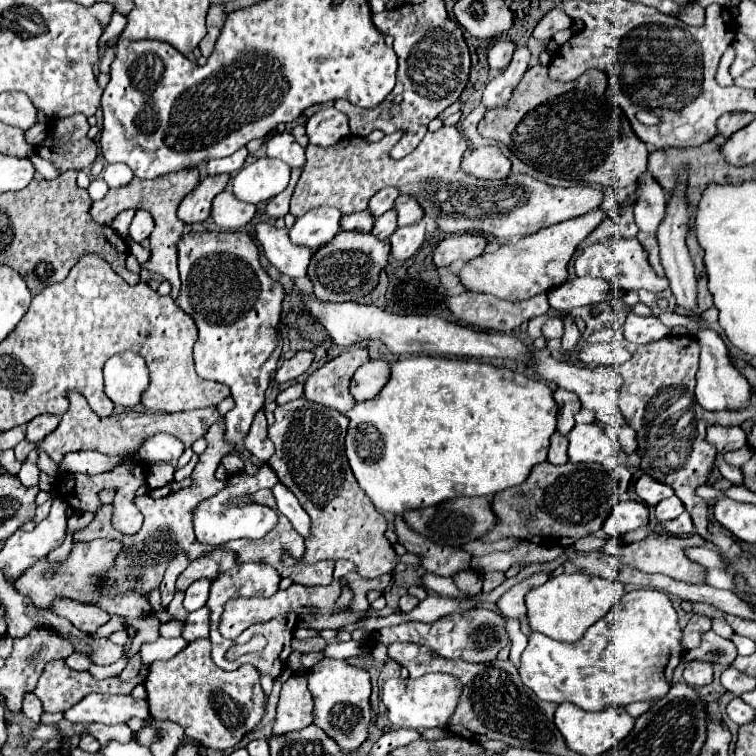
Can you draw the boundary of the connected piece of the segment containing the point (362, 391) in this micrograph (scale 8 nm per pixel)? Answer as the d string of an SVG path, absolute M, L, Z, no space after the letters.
M367 361L357 369L357 375L353 375L349 393L357 403L373 399L373 395L377 395L377 391L381 391L381 387L385 385L385 379L389 379L389 363Z

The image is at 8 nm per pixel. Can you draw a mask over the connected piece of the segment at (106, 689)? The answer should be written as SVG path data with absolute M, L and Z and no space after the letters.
M64 659L49 663L45 667L35 695L41 699L45 711L67 711L83 695L91 693L119 693L119 677L109 677L103 681L91 679L87 671L71 671L65 667Z

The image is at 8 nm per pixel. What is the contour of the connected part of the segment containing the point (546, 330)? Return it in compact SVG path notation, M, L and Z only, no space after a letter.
M551 317L551 319L547 319L547 321L543 323L541 331L543 331L543 337L545 337L545 339L561 337L561 335L563 335L563 321L561 321L561 317Z

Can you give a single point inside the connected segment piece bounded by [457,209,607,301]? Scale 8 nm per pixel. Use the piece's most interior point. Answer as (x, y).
(517, 271)

